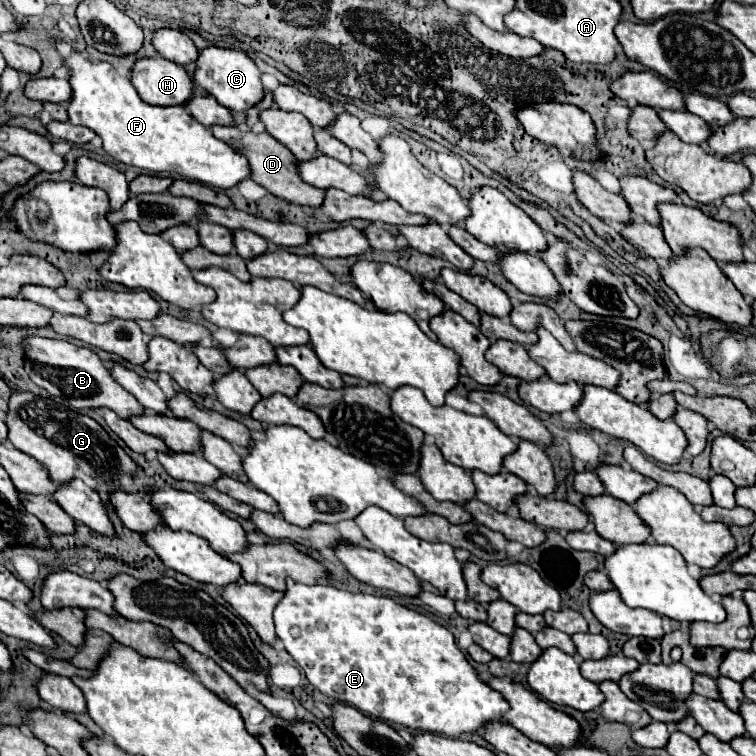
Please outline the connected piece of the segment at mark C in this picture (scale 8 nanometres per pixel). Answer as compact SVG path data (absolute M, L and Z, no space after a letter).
M210 46L200 52L200 58L196 62L194 82L204 90L208 90L228 110L244 112L264 98L264 86L260 76L262 72L256 68L252 58L246 56L242 50L226 50L226 48Z

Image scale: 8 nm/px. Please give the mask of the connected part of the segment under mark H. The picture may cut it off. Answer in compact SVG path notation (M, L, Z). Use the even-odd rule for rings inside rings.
M162 56L138 60L132 70L132 84L140 98L154 106L182 106L194 96L194 82L184 66Z

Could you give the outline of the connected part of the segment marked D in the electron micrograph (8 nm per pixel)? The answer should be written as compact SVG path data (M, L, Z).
M214 126L212 128L214 136L222 142L226 142L228 146L232 146L236 152L244 154L250 162L250 168L252 168L252 180L260 186L264 186L270 194L278 196L278 198L284 198L292 204L300 204L300 206L310 206L310 208L318 208L322 202L324 202L324 192L314 188L314 186L308 186L300 174L296 172L296 164L298 160L294 158L294 154L282 144L282 142L276 142L268 132L264 134L254 134L254 132L242 132L238 130L236 126Z

